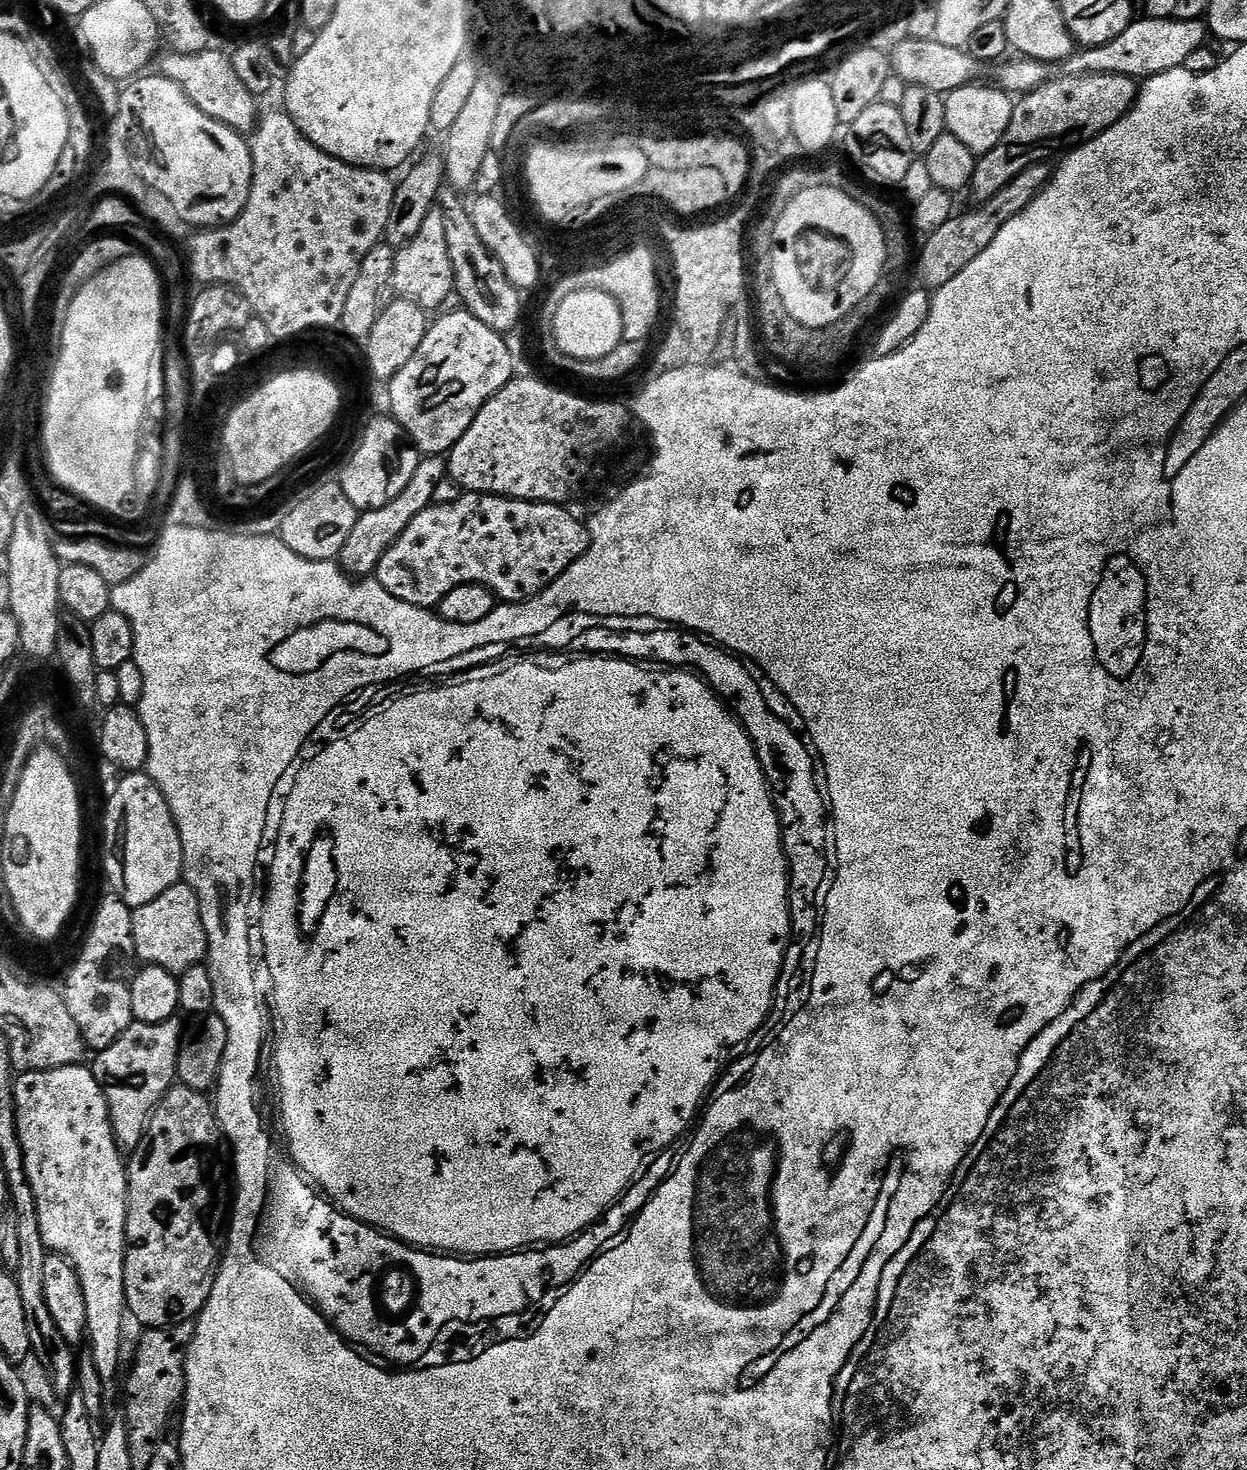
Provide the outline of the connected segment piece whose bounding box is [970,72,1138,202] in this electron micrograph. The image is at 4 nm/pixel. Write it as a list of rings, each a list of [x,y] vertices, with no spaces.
[[[1097,72],[1077,76],[1060,74],[1032,92],[1023,93],[1015,101],[1016,109],[1010,118],[1010,126],[1006,126],[1006,134],[1002,134],[1002,142],[977,159],[970,192],[980,202],[994,198],[994,194],[1010,186],[1022,170],[1045,163],[1051,152],[1063,153],[1101,136],[1136,105],[1137,95],[1137,77]]]

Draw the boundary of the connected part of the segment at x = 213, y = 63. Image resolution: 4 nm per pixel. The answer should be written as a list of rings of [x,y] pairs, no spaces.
[[[168,50],[168,53],[162,56],[159,57],[159,60],[161,59],[159,75],[170,78],[170,82],[178,82],[178,86],[182,86],[190,102],[194,102],[194,106],[198,106],[202,114],[230,126],[235,132],[241,134],[251,133],[255,129],[262,115],[261,101],[253,92],[246,90],[242,78],[234,74],[232,57],[227,51],[225,53],[215,52],[215,50],[186,53]]]

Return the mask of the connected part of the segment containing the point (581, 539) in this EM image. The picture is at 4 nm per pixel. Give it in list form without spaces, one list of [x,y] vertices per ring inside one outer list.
[[[464,492],[457,501],[445,504],[433,503],[426,510],[422,510],[422,514],[418,514],[418,518],[414,518],[414,522],[410,522],[410,526],[406,526],[406,530],[402,530],[402,534],[392,543],[390,550],[386,550],[386,554],[382,554],[382,562],[378,562],[374,579],[383,588],[390,590],[390,594],[394,594],[394,598],[429,610],[439,606],[446,598],[446,594],[450,594],[450,590],[463,584],[480,584],[483,588],[491,590],[497,601],[507,602],[513,606],[523,605],[528,602],[524,600],[530,599],[531,596],[539,597],[544,588],[553,584],[574,562],[578,562],[578,558],[582,558],[582,554],[586,554],[586,550],[590,546],[592,533],[589,525],[587,523],[584,525],[574,513],[567,512],[566,509],[567,507],[558,504],[539,504],[533,500],[511,500],[509,496],[491,496],[485,492]]]

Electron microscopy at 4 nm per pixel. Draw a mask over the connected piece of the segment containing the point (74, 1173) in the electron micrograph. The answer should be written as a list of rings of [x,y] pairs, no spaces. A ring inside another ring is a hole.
[[[71,1064],[65,1068],[47,1068],[41,1072],[25,1072],[17,1075],[14,1080],[14,1097],[17,1136],[24,1151],[25,1172],[33,1190],[34,1202],[37,1203],[38,1226],[41,1228],[42,1242],[49,1253],[71,1260],[74,1270],[78,1274],[82,1295],[86,1298],[86,1318],[88,1319],[86,1340],[89,1345],[92,1343],[90,1359],[92,1365],[98,1370],[98,1378],[102,1378],[105,1401],[112,1402],[116,1396],[116,1375],[120,1372],[120,1347],[124,1344],[124,1316],[126,1320],[126,1313],[128,1312],[126,1282],[124,1281],[124,1249],[126,1247],[126,1218],[128,1217],[128,1169],[125,1157],[116,1144],[116,1136],[112,1132],[112,1119],[108,1113],[108,1103],[104,1097],[104,1090],[98,1086],[91,1067]]]

